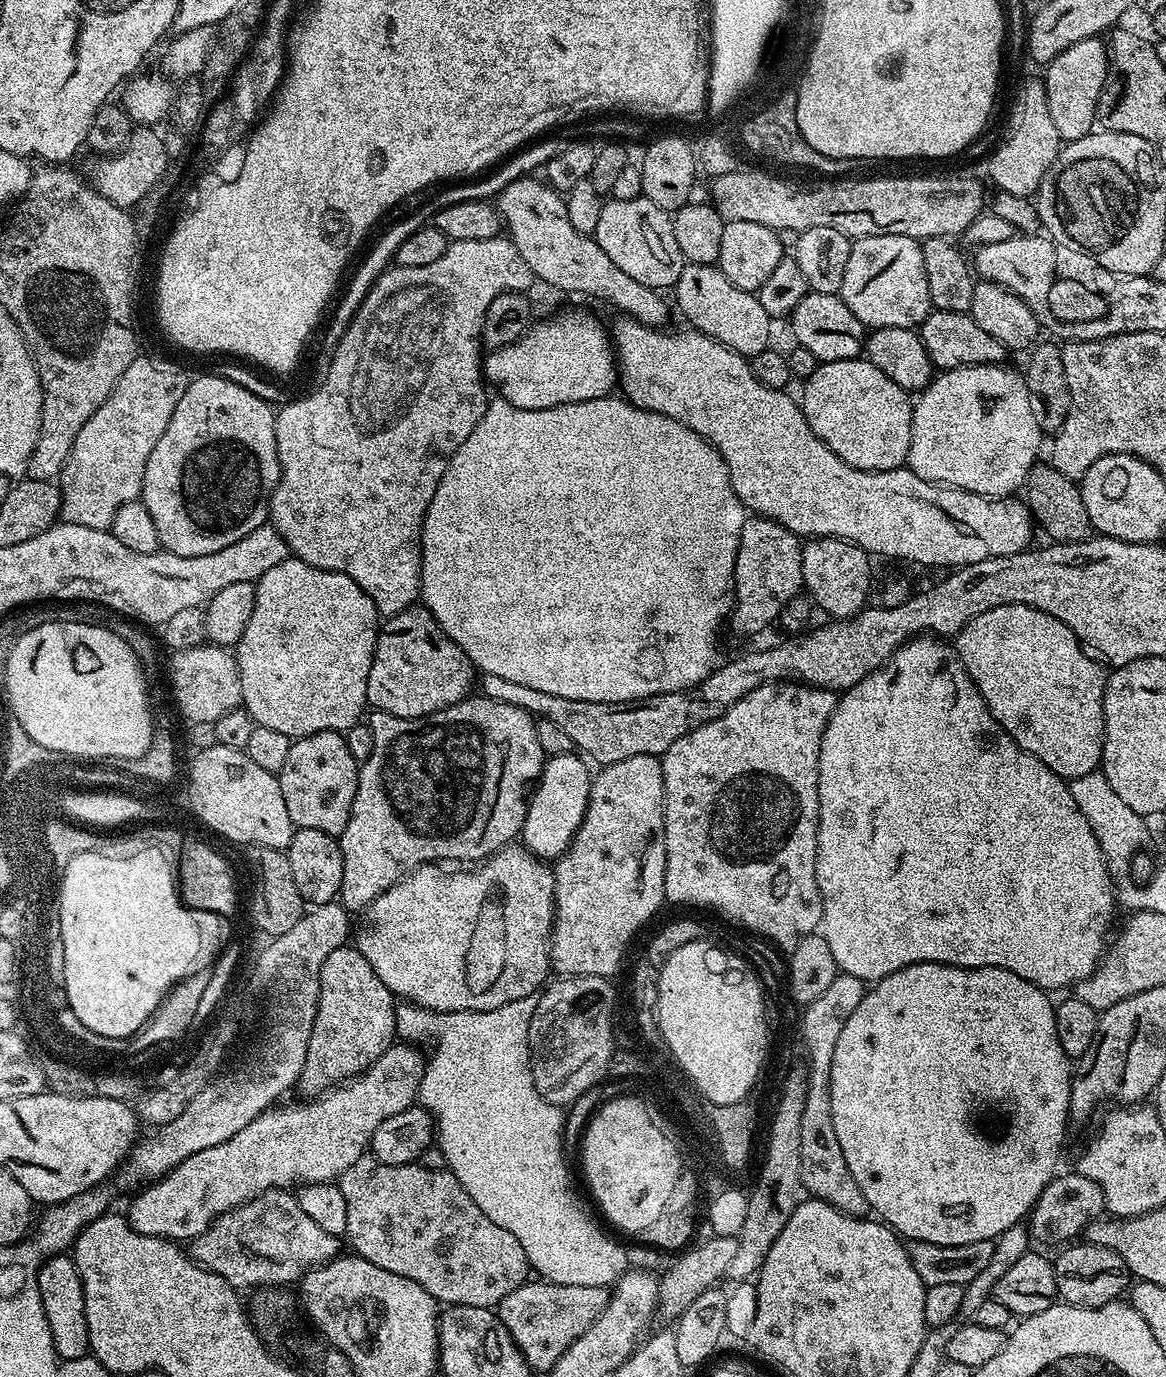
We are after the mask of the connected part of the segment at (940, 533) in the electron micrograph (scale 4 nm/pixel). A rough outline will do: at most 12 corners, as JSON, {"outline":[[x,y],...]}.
{"outline":[[611,326],[619,391],[749,513],[932,568],[1033,543],[1023,499],[842,462],[701,332]]}

